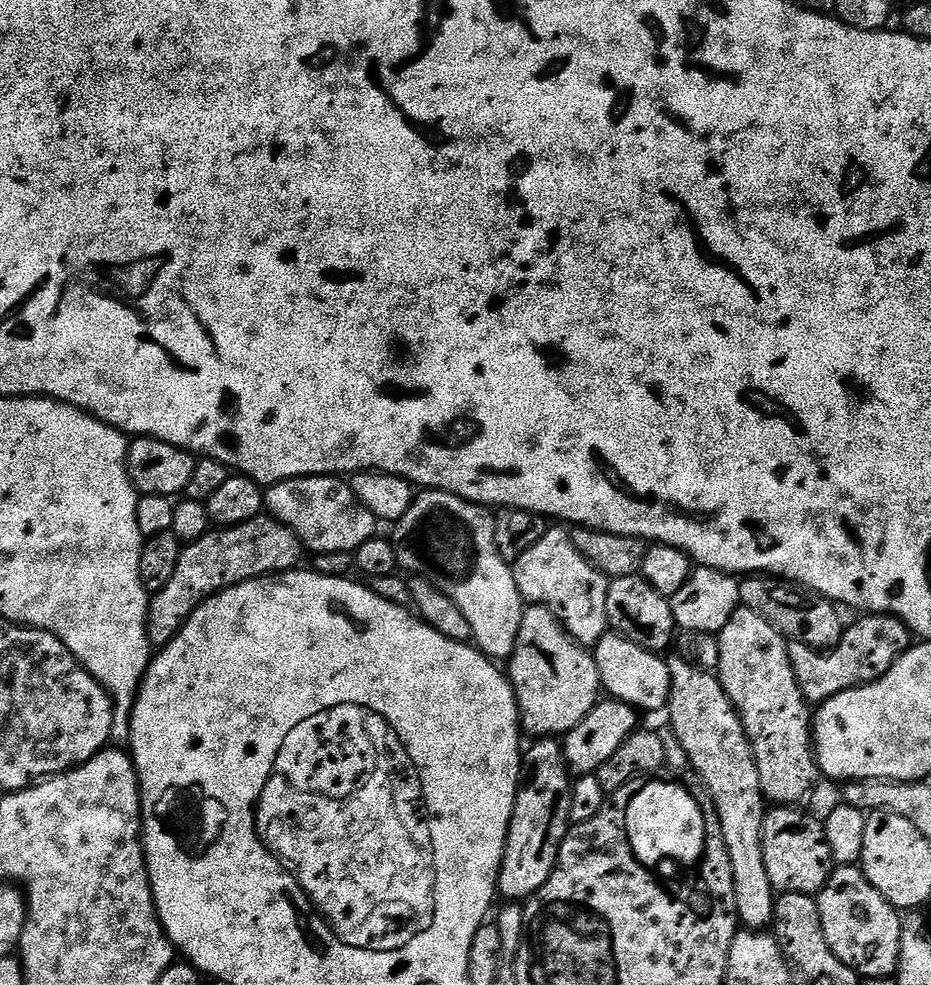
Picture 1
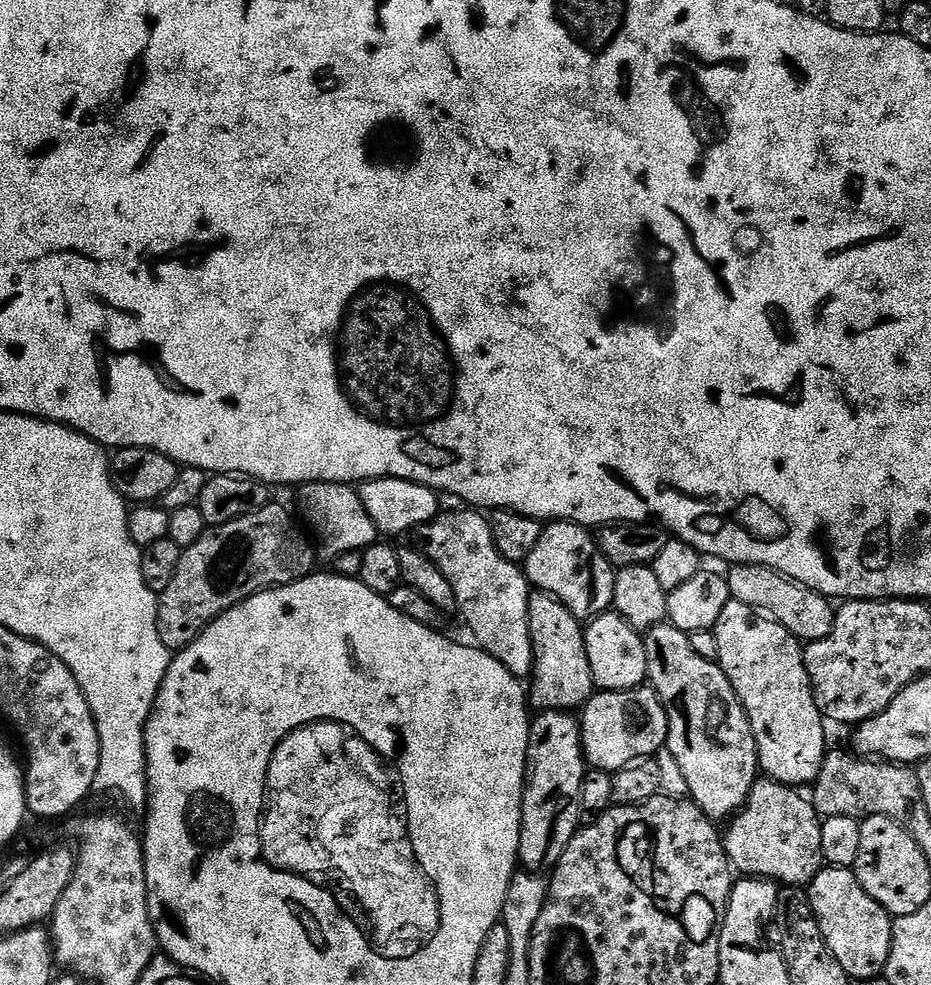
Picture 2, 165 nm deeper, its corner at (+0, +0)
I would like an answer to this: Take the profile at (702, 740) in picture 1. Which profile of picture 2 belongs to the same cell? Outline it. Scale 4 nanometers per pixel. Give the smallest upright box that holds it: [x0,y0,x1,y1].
[643,623,758,822]

